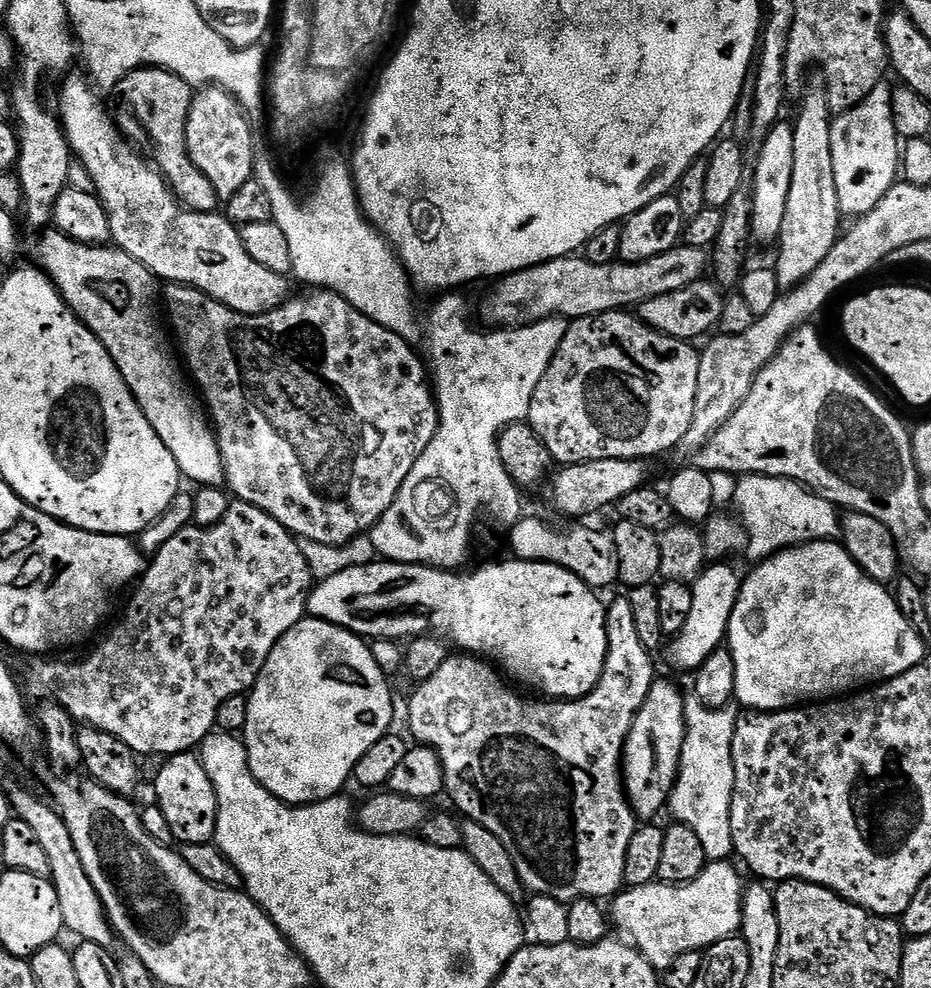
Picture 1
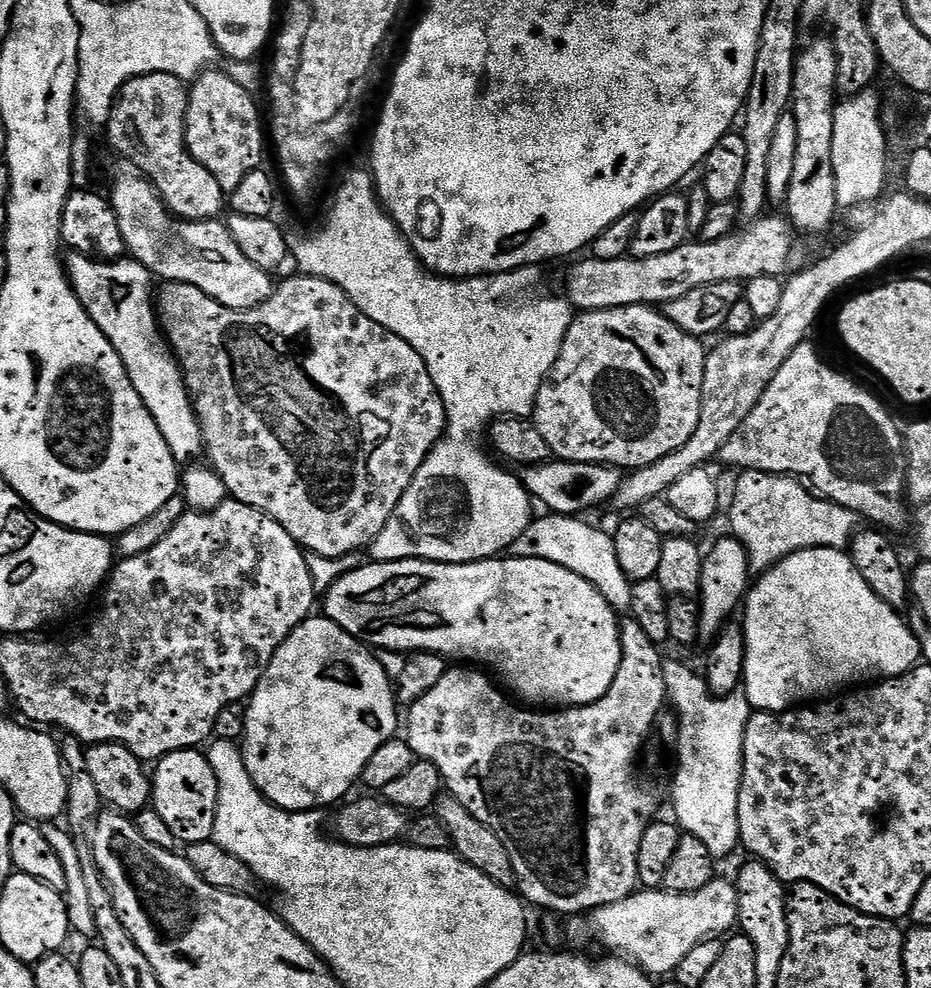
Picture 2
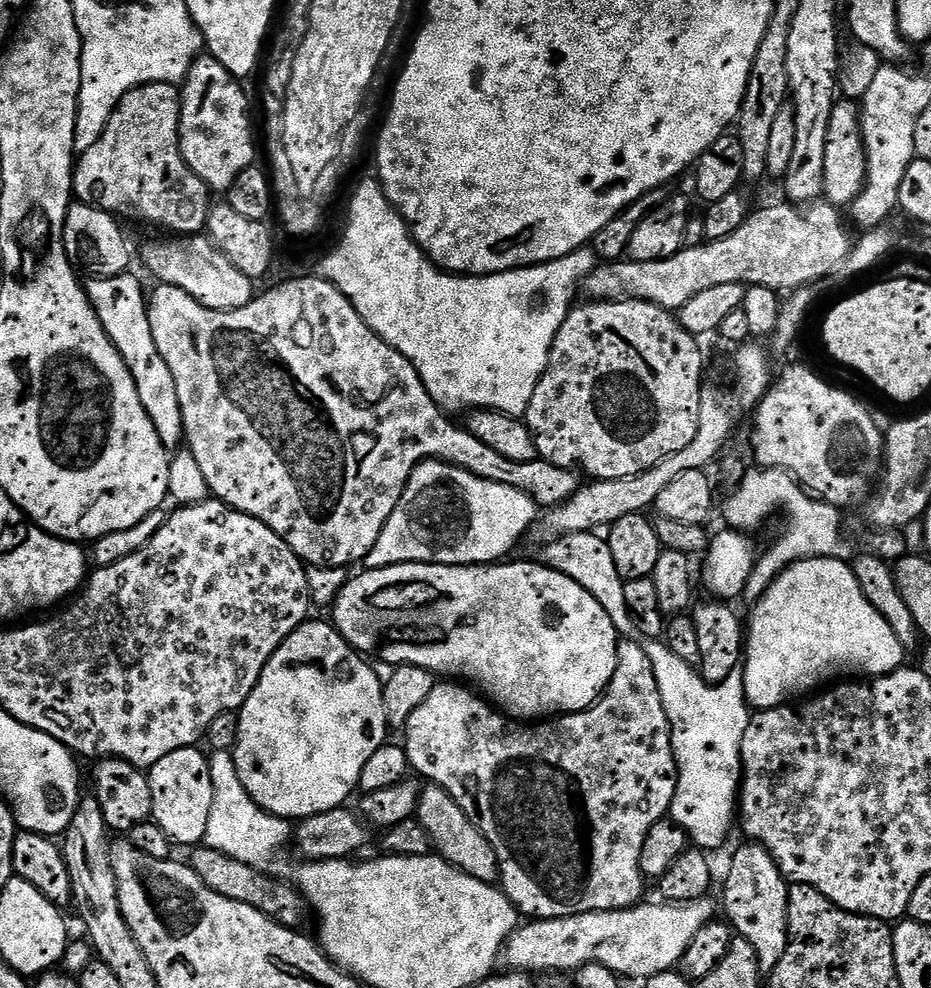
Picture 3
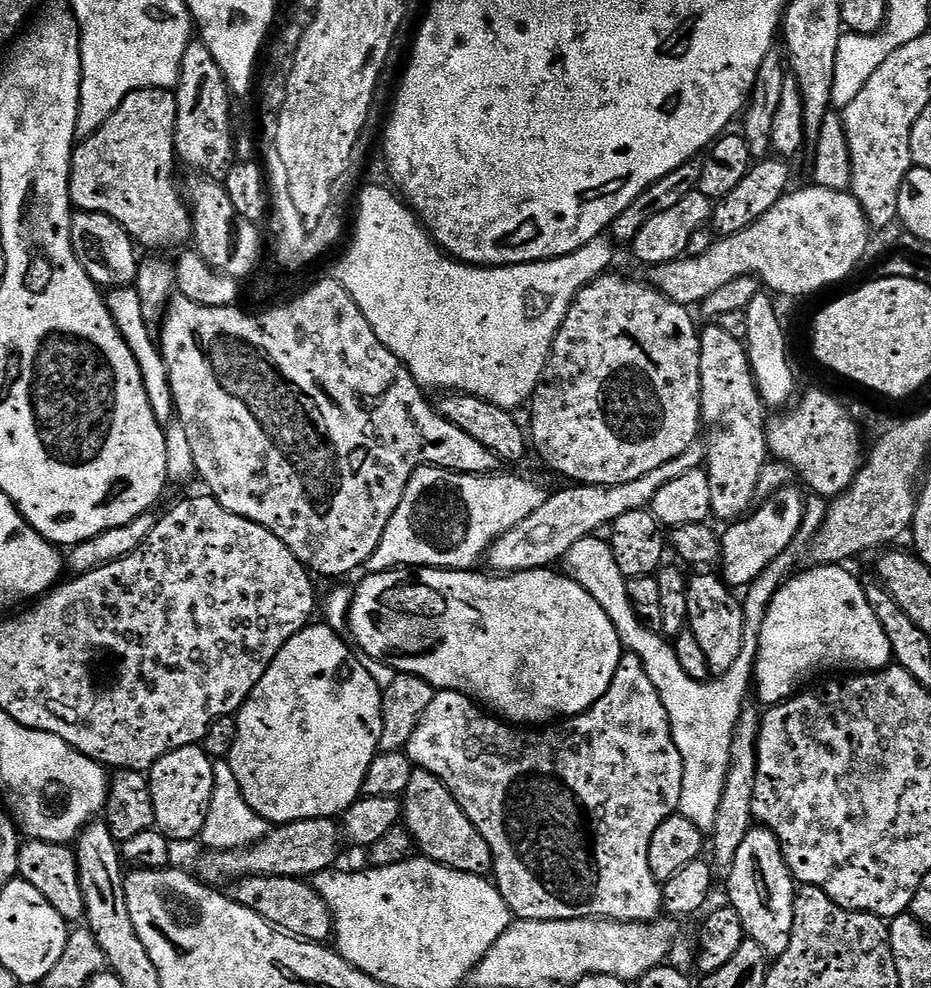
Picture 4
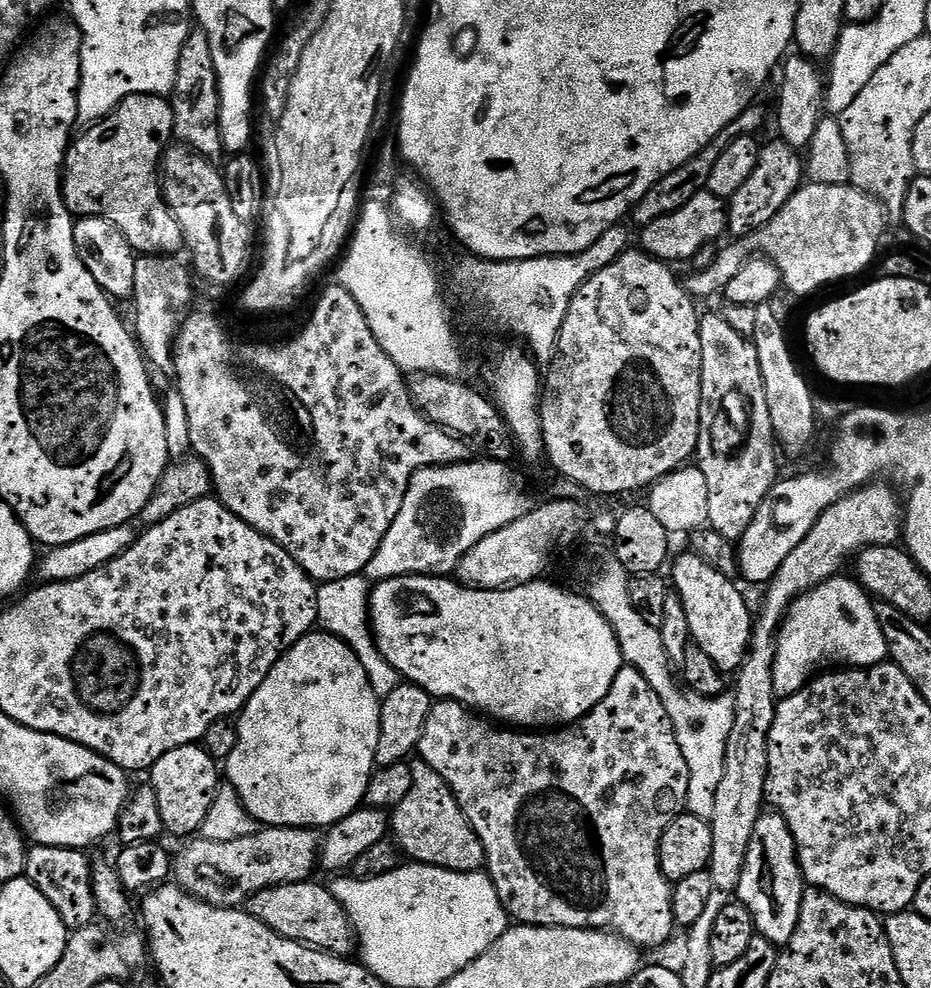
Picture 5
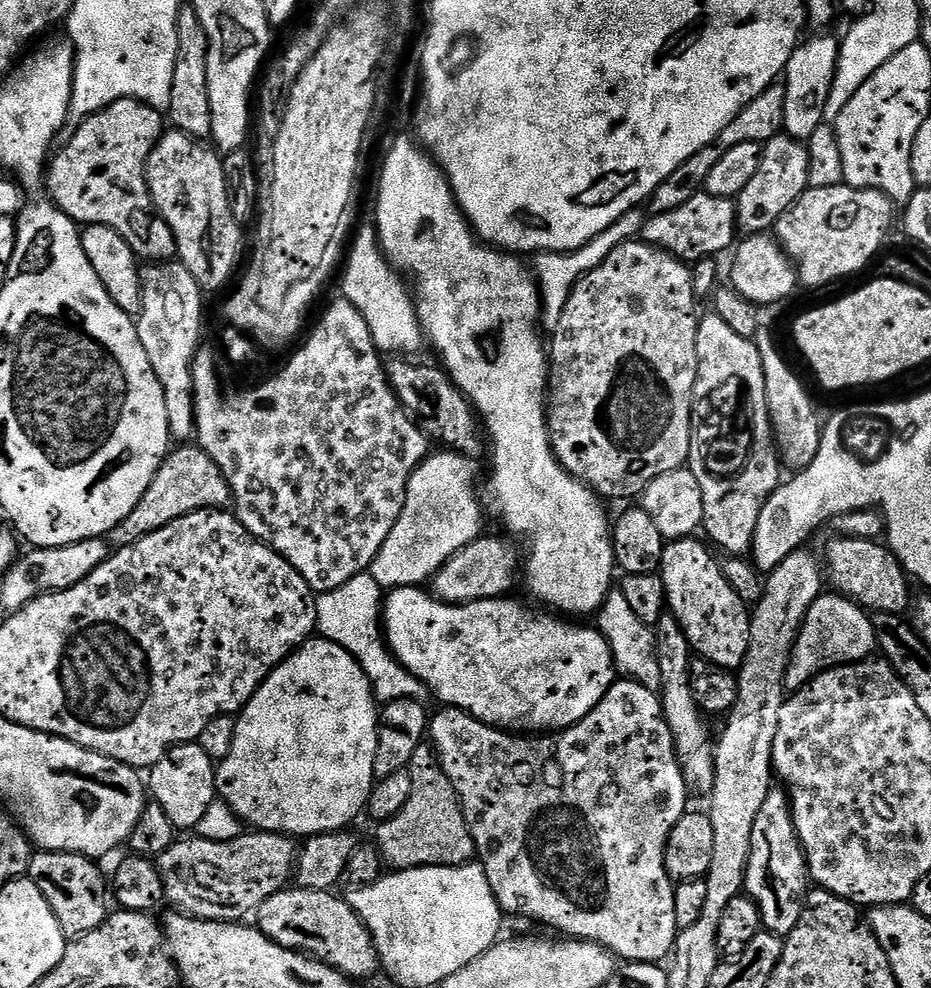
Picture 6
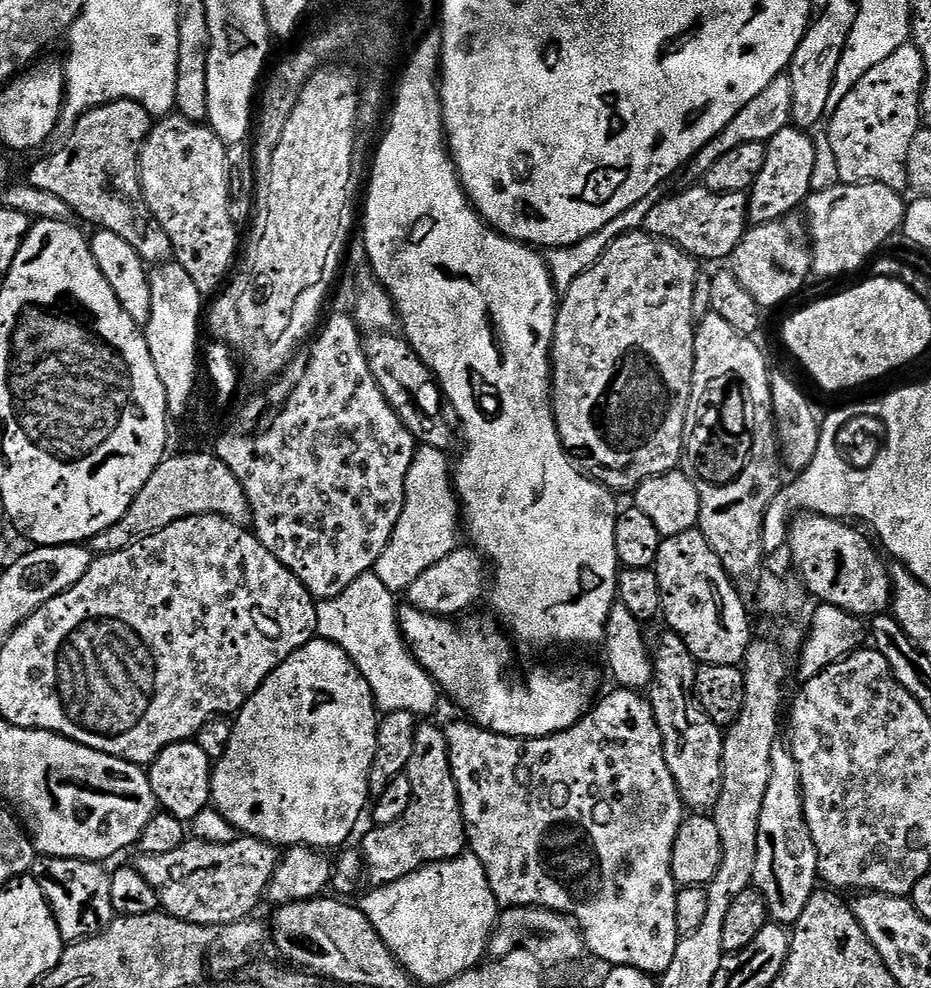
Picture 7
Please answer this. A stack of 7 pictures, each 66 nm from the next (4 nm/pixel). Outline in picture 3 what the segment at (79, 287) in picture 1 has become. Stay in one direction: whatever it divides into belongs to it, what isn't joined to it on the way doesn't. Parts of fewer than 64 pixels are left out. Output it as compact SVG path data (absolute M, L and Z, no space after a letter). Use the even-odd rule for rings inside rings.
M127 271L121 276L98 276L89 279L86 284L88 300L98 314L110 342L114 342L118 354L122 354L138 386L138 396L142 398L142 406L150 422L154 422L154 430L158 430L158 438L162 438L165 448L176 450L181 447L185 439L178 386L174 386L174 374L170 374L170 366L166 366L166 358L162 358L162 354L158 354L158 346L154 346L154 334L150 330L146 303L146 288L144 292L139 278L132 275L131 271Z

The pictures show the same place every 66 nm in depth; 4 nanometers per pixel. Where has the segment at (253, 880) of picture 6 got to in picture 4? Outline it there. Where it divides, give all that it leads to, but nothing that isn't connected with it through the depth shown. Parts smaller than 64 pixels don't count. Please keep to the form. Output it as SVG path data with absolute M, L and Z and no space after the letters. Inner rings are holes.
M306 818L273 827L263 840L248 848L205 851L194 867L198 879L209 886L220 886L224 879L235 882L247 876L294 876L311 878L329 871L340 852L342 828L332 818Z

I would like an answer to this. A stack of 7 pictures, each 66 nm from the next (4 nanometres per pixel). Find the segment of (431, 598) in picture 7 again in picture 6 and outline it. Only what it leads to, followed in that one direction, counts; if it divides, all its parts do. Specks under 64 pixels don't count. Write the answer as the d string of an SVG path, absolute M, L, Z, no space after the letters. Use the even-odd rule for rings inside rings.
M481 534L477 540L462 546L448 559L430 581L431 591L437 600L448 604L469 604L474 600L494 600L504 598L518 584L518 573L522 568L522 556L516 553L511 539Z

